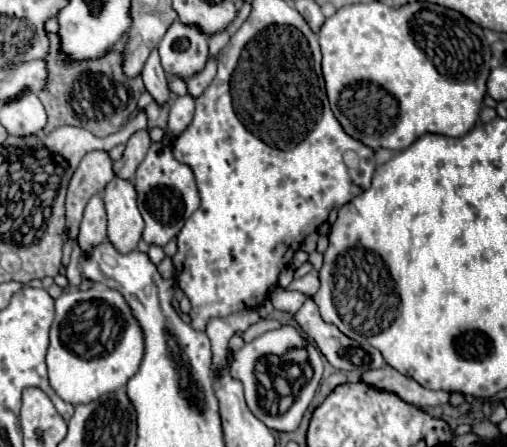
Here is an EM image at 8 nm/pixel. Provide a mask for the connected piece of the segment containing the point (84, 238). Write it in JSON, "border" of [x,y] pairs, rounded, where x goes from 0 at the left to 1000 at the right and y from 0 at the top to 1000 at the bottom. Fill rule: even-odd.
{"border":[[[185,436],[166,472],[162,499],[158,499],[158,521],[154,521],[154,548],[158,562],[174,562],[181,544],[205,544],[209,535],[209,472],[197,436]]]}

